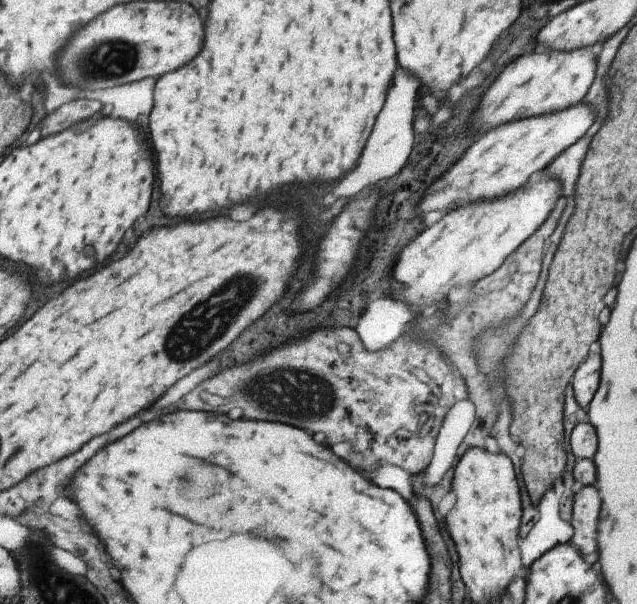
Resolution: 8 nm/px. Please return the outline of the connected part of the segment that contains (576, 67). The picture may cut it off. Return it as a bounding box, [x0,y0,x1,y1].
[471,48,596,134]

